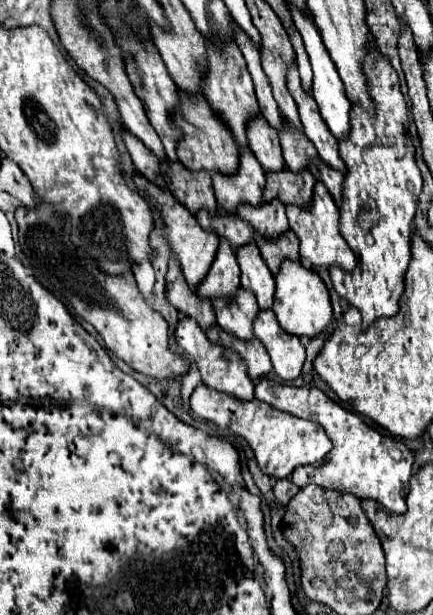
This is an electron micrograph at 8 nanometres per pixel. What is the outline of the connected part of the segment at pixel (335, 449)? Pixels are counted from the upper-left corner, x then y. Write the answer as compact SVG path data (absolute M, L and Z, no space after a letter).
M260 379L256 385L256 399L264 401L284 413L290 413L300 419L312 419L320 427L324 427L326 435L332 441L332 451L320 465L304 465L292 473L292 483L298 489L304 489L310 483L316 483L324 489L334 489L340 493L352 493L358 499L374 499L384 505L390 513L406 513L406 495L410 491L410 475L414 455L412 451L398 441L398 461L392 459L388 451L388 441L372 427L368 427L358 415L342 409L338 403L328 399L320 389L310 387L292 387L282 385L278 381Z

